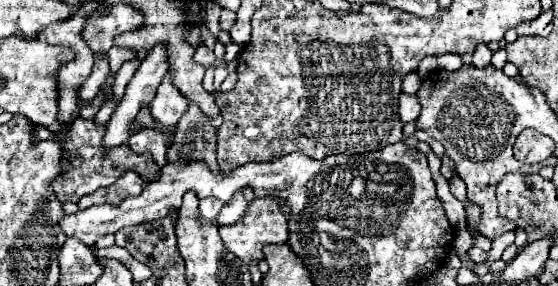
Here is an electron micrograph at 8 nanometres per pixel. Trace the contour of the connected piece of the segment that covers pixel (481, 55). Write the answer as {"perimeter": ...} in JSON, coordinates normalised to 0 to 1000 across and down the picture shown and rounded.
{"perimeter":[[[860,154],[860,161],[853,168],[853,182],[846,189],[846,231],[853,231],[853,238],[867,238],[867,231],[878,224],[878,203],[882,203],[878,168],[867,161],[867,154]]]}

